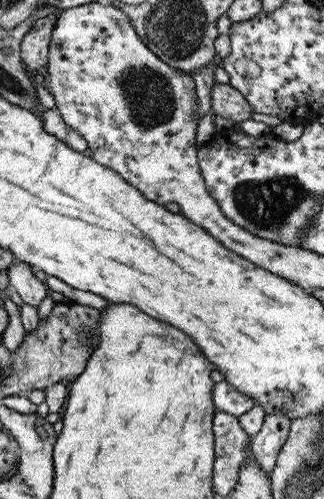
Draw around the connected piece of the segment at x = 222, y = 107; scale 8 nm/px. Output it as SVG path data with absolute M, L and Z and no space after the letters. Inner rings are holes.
M216 82L212 88L211 109L222 118L230 118L235 123L251 118L253 110L244 96L229 84Z

